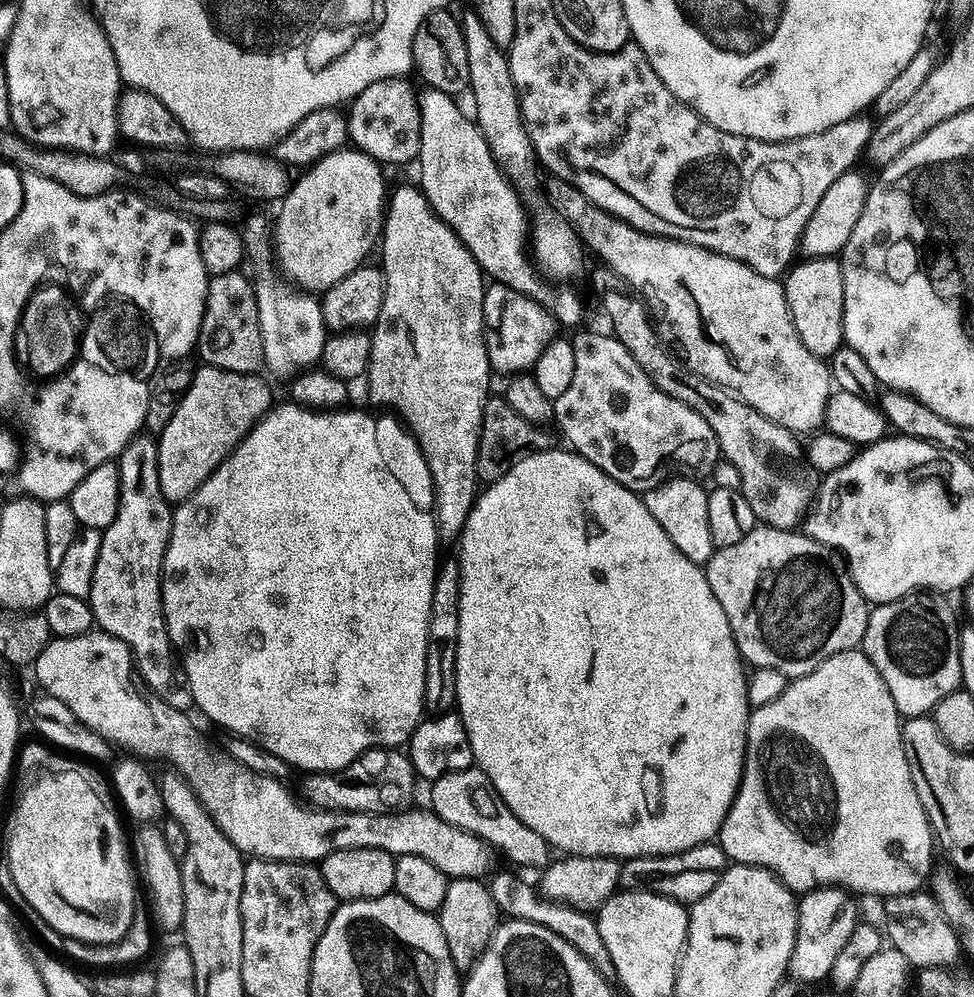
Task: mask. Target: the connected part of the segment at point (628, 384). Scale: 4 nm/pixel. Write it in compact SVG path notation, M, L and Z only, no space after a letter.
M580 332L571 337L574 346L574 378L566 394L554 402L554 424L569 440L571 451L585 456L594 466L601 468L610 478L614 478L630 491L643 494L669 479L675 468L697 468L704 474L711 473L717 461L721 459L720 443L714 430L690 406L670 398L634 362L630 350L622 346L615 336L600 332Z

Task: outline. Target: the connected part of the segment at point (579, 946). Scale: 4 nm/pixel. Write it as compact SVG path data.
M498 872L491 877L488 889L497 908L505 917L534 922L535 924L545 924L550 930L554 930L554 934L558 934L566 942L570 942L570 946L574 946L574 950L581 952L605 978L615 977L614 962L610 958L610 950L606 950L606 942L602 942L602 934L596 925L595 915L574 909L570 905L546 900L533 885L531 888L526 881L519 880L514 873Z

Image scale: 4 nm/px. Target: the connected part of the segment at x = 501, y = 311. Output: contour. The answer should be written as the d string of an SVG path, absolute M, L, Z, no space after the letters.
M489 283L484 290L484 341L488 362L493 373L524 374L535 369L538 358L552 340L557 339L558 325L552 314L536 300L518 290L510 290L505 284Z

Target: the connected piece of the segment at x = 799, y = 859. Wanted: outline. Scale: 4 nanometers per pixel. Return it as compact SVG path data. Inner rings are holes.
M859 647L834 654L826 658L814 670L804 676L795 677L774 698L774 702L766 702L766 706L752 708L748 718L748 752L744 756L744 774L740 779L740 789L726 818L720 828L718 843L728 856L729 861L737 864L753 864L756 868L767 868L793 893L811 892L813 888L839 886L849 893L865 892L868 896L901 896L921 891L929 883L934 871L932 864L932 824L928 821L928 812L920 801L921 789L914 786L912 771L904 749L902 717L894 706L894 698L890 698L890 690L886 682L882 682L882 674L870 662L870 658Z

